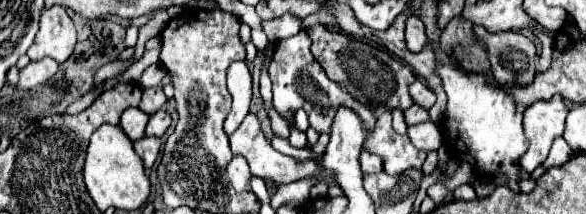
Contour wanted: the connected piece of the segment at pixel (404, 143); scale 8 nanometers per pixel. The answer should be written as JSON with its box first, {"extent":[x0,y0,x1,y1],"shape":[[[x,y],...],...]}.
{"extent":[364,109,426,175],"shape":[[[388,109],[378,117],[374,131],[366,135],[364,149],[384,159],[384,171],[388,175],[402,173],[410,167],[420,169],[426,161],[426,151],[416,149],[408,135],[400,135],[394,131],[392,111]]]}

